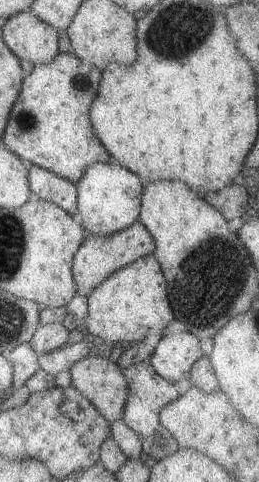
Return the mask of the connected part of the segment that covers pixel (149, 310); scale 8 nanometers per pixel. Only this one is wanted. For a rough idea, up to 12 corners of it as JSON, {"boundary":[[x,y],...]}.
{"boundary":[[153,253],[88,294],[83,326],[129,346],[174,319]]}

